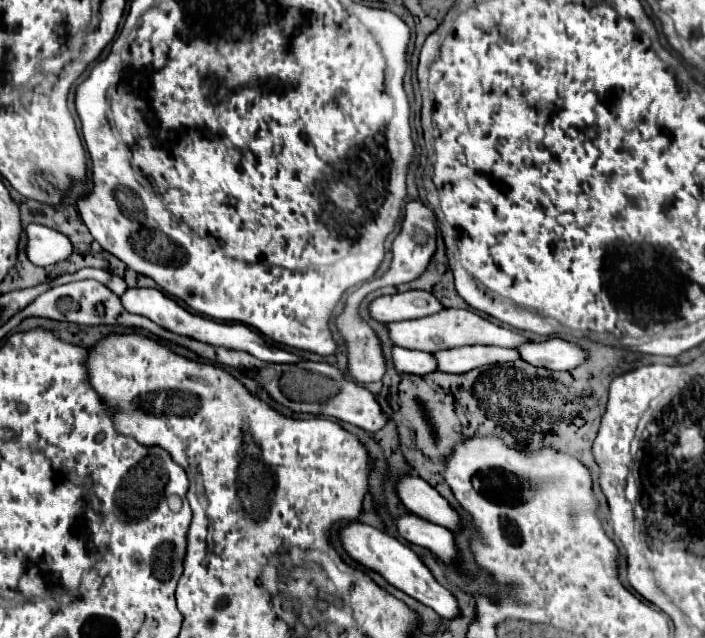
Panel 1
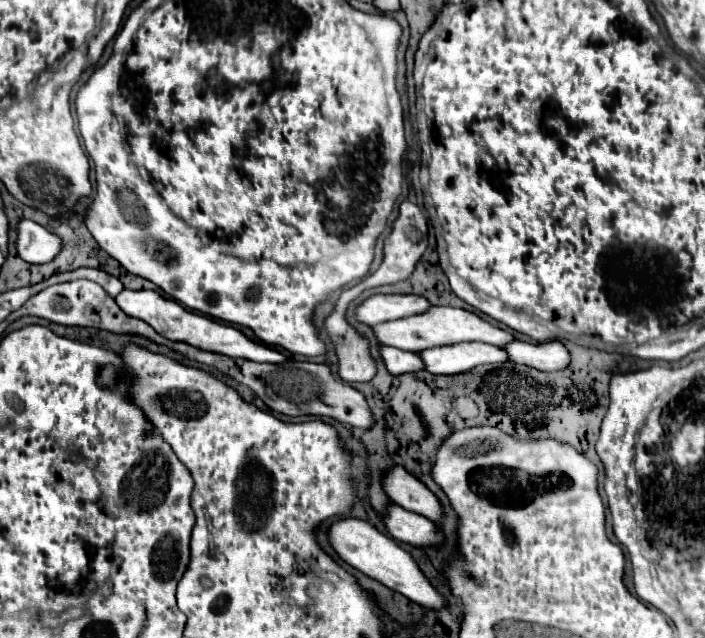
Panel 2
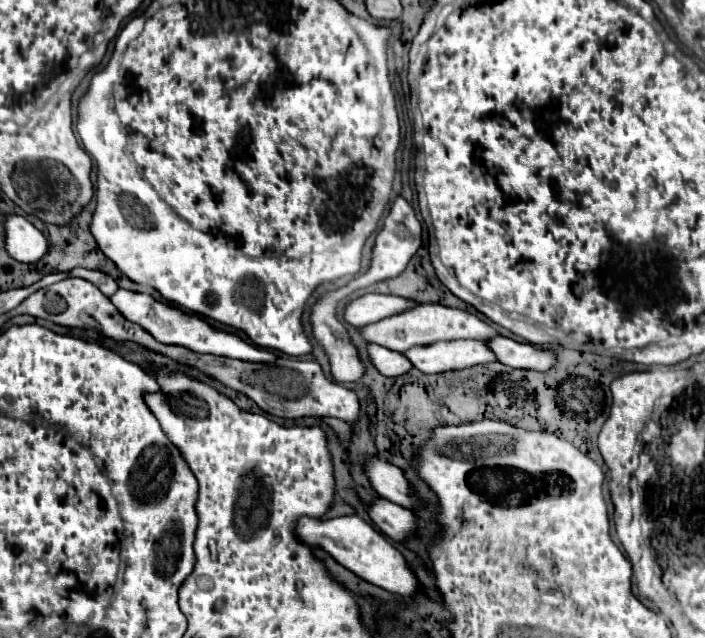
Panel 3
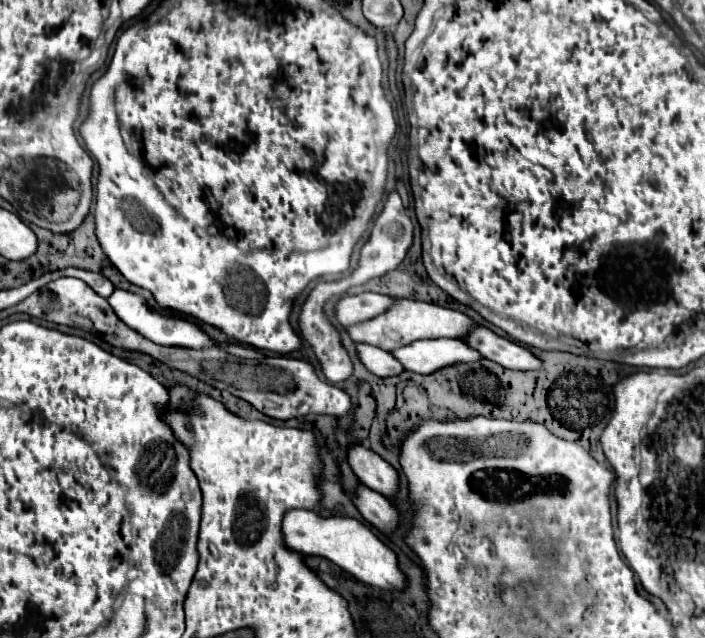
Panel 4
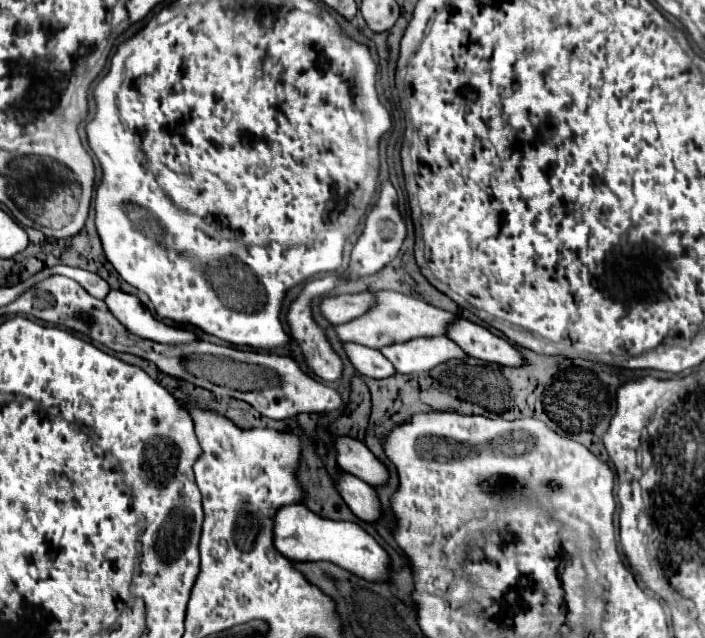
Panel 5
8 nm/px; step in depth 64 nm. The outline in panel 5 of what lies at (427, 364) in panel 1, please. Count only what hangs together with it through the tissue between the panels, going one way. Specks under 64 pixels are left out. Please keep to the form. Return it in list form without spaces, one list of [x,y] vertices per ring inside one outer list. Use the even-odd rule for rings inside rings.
[[[344,344],[342,348],[344,348],[348,360],[352,362],[352,366],[362,376],[388,378],[388,376],[392,376],[396,372],[392,368],[392,364],[374,348],[366,348],[366,346],[360,346],[360,344]]]

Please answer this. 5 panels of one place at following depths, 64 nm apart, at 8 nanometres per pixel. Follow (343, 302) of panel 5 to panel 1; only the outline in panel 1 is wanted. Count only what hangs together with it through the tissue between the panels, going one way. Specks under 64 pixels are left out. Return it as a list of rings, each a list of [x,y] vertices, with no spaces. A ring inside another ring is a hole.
[[[410,290],[410,292],[402,292],[394,296],[380,296],[372,300],[372,304],[368,306],[368,312],[372,320],[388,324],[392,320],[412,320],[412,318],[430,316],[430,314],[440,312],[442,308],[444,306],[428,292]]]

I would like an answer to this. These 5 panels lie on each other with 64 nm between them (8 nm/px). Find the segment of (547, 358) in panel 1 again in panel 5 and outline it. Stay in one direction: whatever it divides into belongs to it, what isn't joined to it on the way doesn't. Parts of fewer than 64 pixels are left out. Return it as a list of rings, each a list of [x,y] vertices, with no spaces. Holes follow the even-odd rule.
[[[456,318],[452,322],[452,328],[448,328],[446,332],[446,338],[454,340],[454,344],[458,344],[472,358],[502,364],[502,366],[524,364],[524,358],[508,340],[492,334],[490,330],[466,318]]]

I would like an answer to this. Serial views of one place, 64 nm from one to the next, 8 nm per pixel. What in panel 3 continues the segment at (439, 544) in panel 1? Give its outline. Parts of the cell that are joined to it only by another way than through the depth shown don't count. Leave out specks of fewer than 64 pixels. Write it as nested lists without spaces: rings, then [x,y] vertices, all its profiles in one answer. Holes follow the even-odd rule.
[[[374,498],[368,508],[368,516],[392,540],[402,540],[416,528],[414,514],[386,498]]]

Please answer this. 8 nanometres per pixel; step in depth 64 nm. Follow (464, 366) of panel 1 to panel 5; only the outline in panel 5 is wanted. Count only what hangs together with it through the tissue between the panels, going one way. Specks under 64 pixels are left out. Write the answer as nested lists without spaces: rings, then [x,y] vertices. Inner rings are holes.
[[[444,336],[416,338],[404,344],[390,344],[388,348],[380,348],[380,352],[392,362],[398,374],[432,370],[436,364],[466,356],[462,348],[458,348],[452,340]]]

